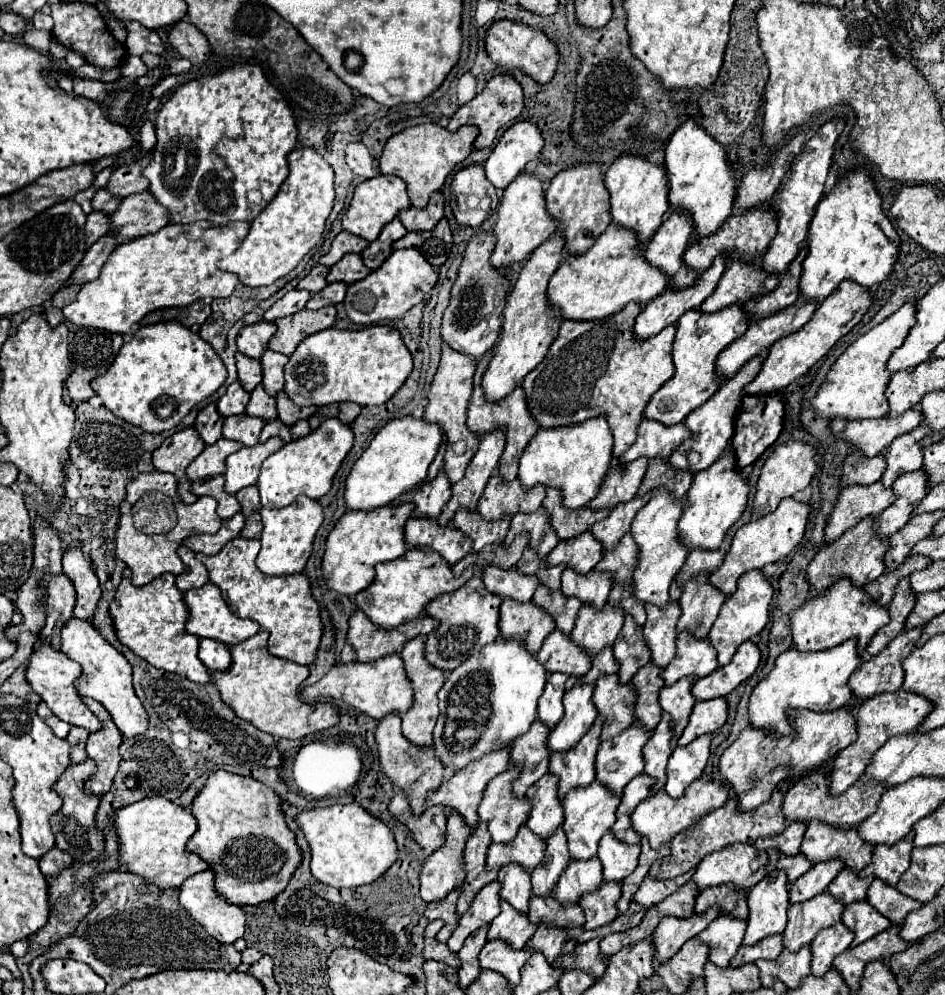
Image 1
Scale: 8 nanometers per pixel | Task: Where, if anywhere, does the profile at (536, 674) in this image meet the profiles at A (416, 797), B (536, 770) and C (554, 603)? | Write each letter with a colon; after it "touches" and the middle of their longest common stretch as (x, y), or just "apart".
A: touches (437, 757)
B: touches (524, 734)
C: apart

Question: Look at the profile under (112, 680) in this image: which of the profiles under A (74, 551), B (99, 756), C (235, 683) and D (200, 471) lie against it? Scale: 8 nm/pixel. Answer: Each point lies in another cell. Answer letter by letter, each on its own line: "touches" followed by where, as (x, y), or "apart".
A: touches (82, 619)
B: touches (106, 711)
C: apart
D: apart

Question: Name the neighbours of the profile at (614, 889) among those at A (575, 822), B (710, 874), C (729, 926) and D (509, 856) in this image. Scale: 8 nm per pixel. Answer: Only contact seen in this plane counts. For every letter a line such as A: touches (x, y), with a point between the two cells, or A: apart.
A: apart
B: apart
C: apart
D: apart

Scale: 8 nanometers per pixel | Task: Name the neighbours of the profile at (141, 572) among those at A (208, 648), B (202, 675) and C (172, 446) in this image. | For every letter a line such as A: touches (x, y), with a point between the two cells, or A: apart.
A: apart
B: touches (149, 581)
C: touches (176, 486)

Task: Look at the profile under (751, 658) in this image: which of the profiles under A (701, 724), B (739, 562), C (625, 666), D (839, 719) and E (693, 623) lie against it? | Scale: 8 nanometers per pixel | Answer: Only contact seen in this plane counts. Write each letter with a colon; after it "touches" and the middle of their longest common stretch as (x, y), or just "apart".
A: touches (710, 699)
B: apart
C: apart
D: apart
E: apart

